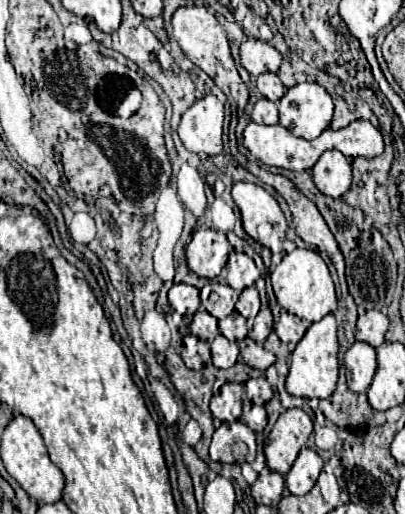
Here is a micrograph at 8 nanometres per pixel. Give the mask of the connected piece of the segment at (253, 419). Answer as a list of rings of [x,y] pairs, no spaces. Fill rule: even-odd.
[[[249,401],[243,403],[243,413],[241,413],[241,421],[255,433],[263,431],[265,425],[267,425],[267,413],[265,413],[265,407],[257,407]]]

